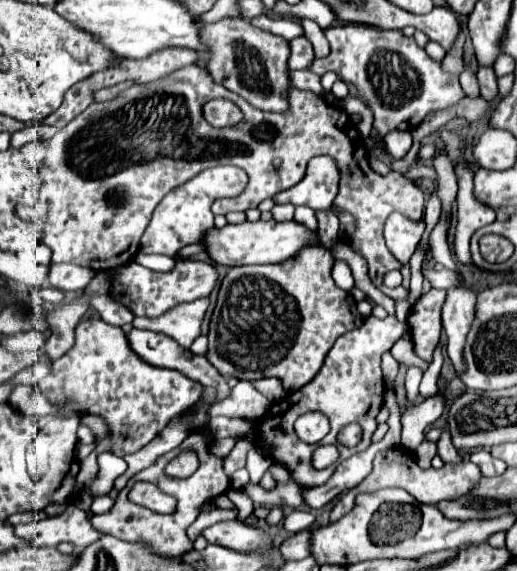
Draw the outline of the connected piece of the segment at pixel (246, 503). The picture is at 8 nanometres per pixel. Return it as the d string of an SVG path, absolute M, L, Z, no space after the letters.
M230 489L228 491L228 497L236 503L236 507L240 507L240 515L238 515L238 521L244 521L246 517L250 517L250 513L252 513L252 499L246 495L246 493L242 493L240 489Z

